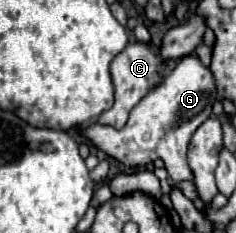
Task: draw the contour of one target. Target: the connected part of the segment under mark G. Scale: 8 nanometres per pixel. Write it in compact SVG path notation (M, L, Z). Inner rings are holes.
M191 54L181 58L181 62L149 92L131 112L127 124L123 130L93 124L85 130L85 136L97 144L103 152L117 158L125 166L147 166L153 160L161 158L165 162L165 168L171 176L171 180L183 190L183 194L199 208L203 210L205 204L199 200L197 190L193 186L193 176L187 164L187 146L193 136L193 132L211 116L213 102L217 100L217 88L213 72L201 64L201 60Z

